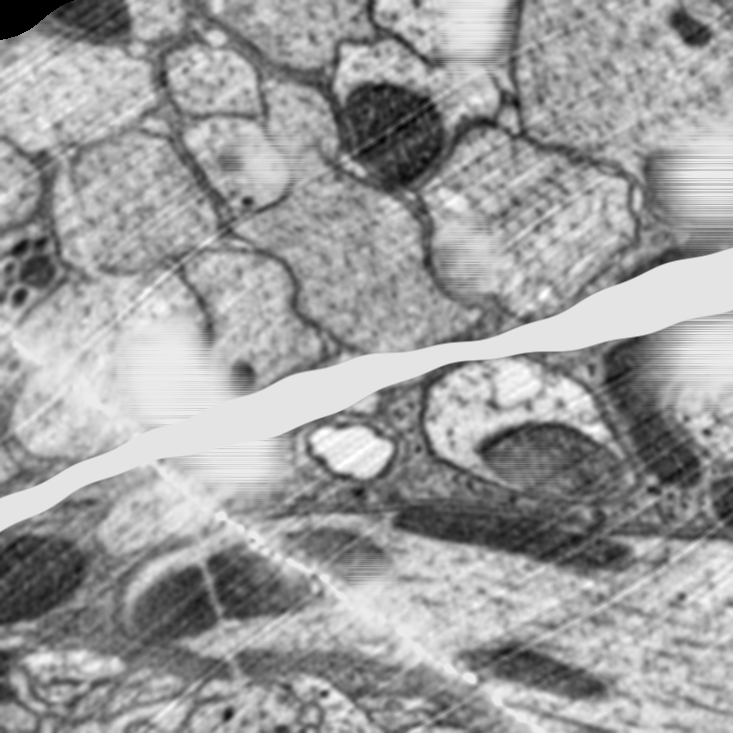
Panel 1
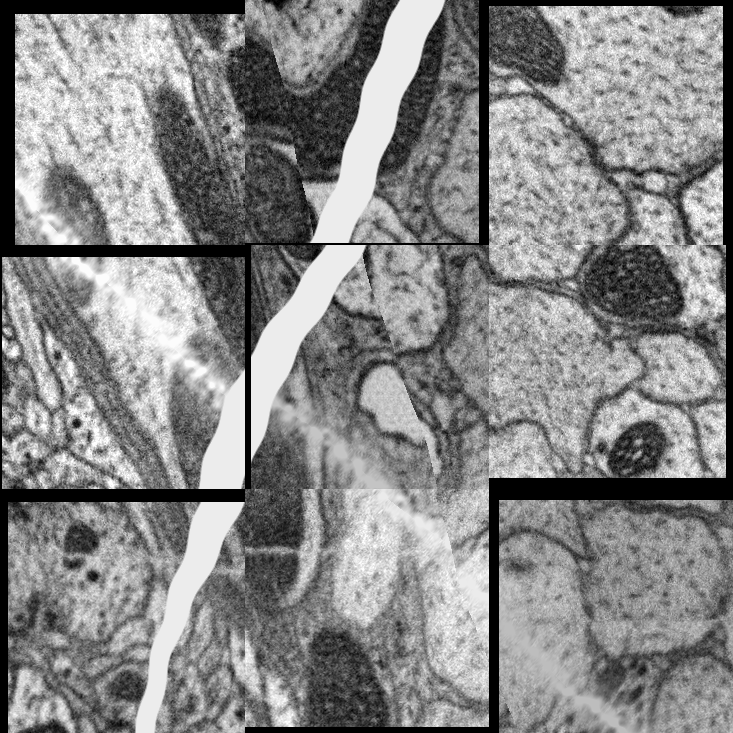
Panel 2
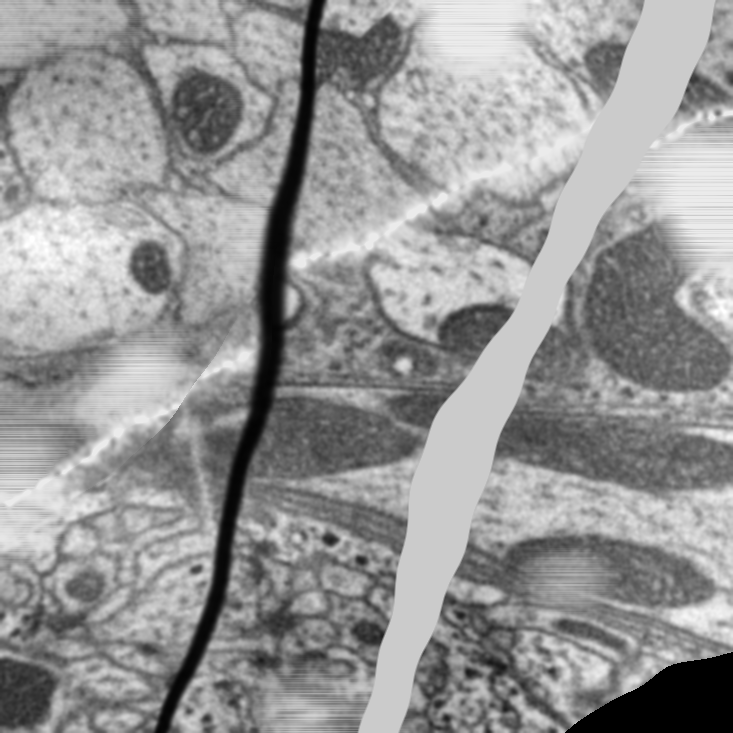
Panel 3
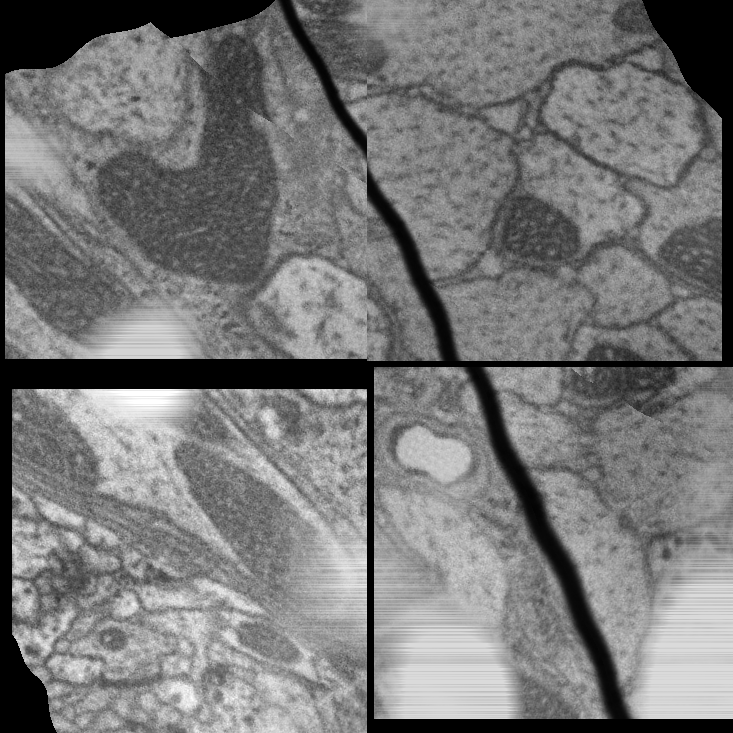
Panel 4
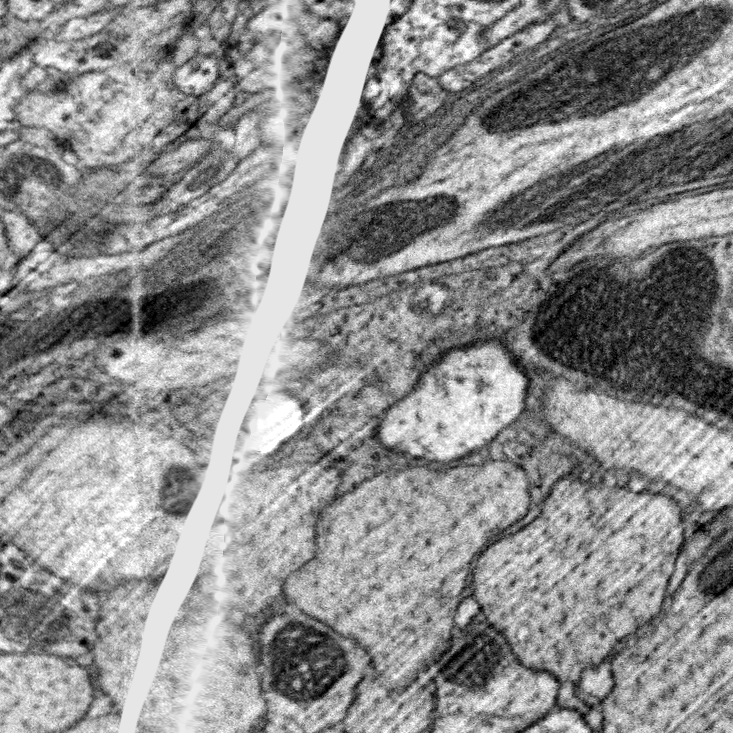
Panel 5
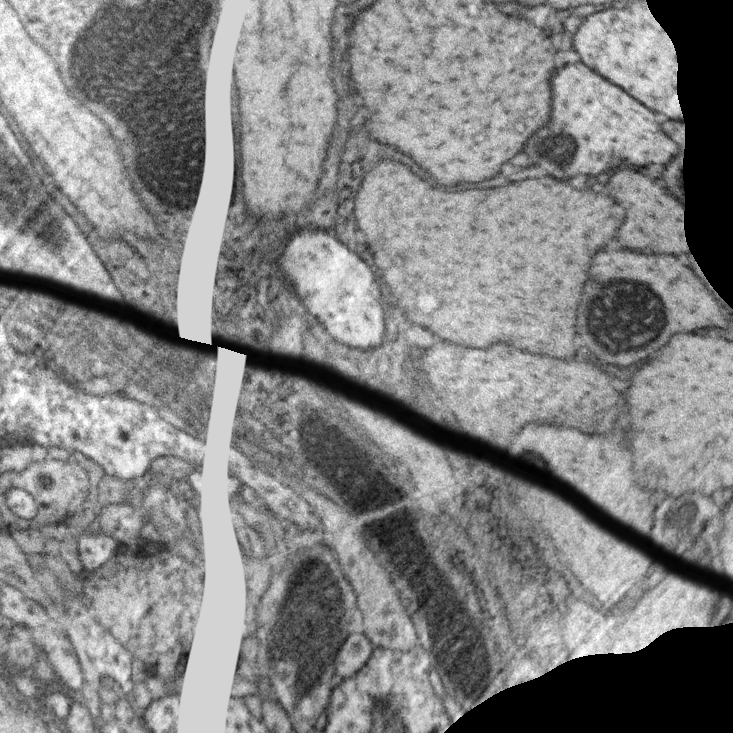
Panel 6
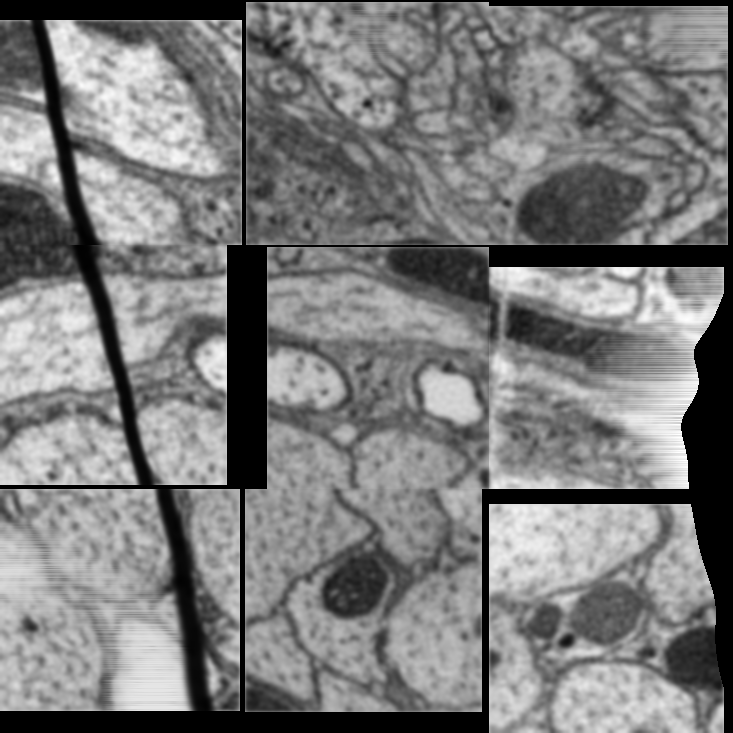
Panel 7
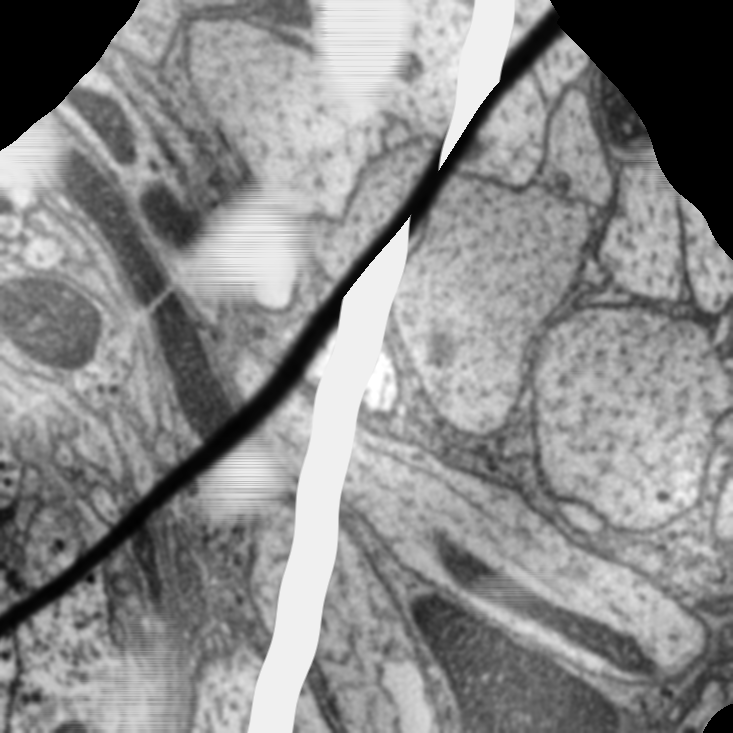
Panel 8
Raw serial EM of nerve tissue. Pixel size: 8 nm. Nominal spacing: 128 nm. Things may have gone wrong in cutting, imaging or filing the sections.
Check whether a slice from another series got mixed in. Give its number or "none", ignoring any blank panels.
none

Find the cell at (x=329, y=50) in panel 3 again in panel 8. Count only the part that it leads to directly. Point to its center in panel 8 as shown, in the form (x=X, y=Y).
(x=642, y=253)

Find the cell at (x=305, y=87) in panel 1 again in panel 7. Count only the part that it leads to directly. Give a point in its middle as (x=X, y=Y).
(x=265, y=649)

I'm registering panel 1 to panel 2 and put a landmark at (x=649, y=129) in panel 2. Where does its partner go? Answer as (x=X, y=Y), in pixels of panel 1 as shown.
(x=545, y=66)

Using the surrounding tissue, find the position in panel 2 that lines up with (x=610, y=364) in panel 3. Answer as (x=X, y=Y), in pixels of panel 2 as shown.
(x=249, y=139)

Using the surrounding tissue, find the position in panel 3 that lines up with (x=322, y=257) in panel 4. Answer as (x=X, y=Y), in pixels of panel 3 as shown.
(x=491, y=248)

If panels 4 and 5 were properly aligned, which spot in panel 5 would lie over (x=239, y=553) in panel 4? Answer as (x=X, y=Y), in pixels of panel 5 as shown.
(x=332, y=214)

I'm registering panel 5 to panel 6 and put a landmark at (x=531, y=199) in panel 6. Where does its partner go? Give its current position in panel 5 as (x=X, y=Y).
(x=431, y=634)

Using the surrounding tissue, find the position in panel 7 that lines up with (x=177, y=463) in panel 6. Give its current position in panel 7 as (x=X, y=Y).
(x=419, y=145)

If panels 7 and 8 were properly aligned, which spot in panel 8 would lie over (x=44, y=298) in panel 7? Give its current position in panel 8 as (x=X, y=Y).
(x=511, y=617)

